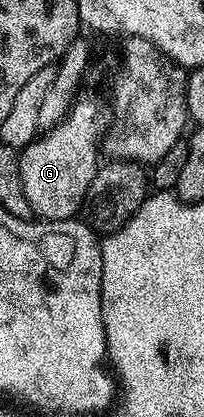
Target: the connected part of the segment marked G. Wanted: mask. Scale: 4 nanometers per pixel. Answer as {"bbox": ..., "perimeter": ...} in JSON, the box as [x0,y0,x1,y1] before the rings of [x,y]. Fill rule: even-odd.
{"bbox":[19,96,110,222],"perimeter":[[[81,96],[72,102],[68,116],[58,123],[47,135],[37,136],[19,154],[22,187],[33,214],[45,222],[70,221],[85,208],[90,183],[100,170],[102,142],[110,129],[110,120],[100,110],[92,97]]]}

